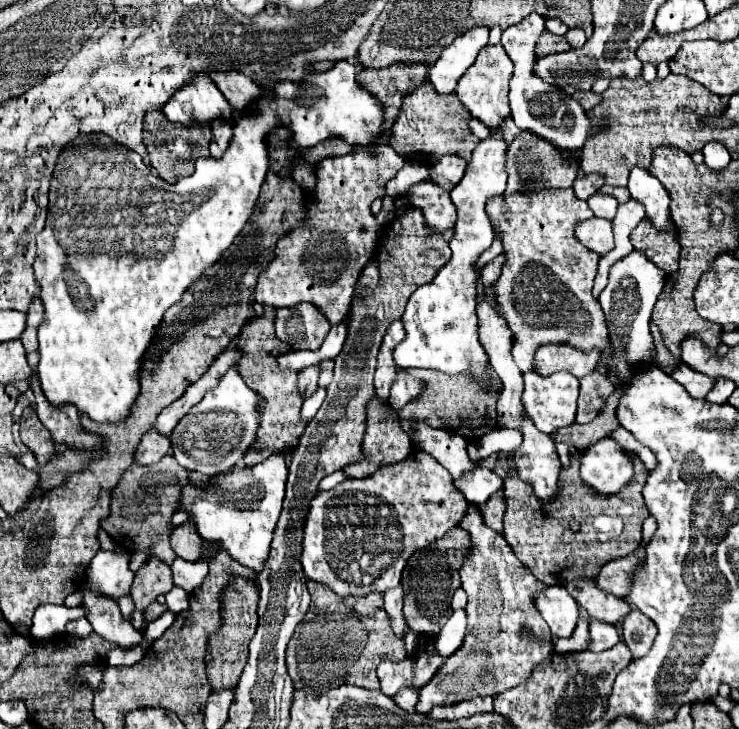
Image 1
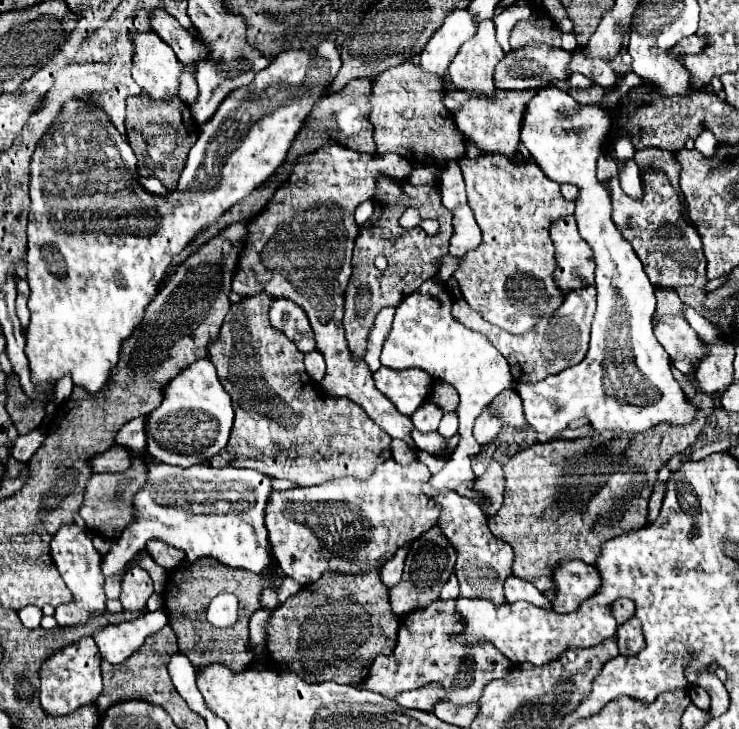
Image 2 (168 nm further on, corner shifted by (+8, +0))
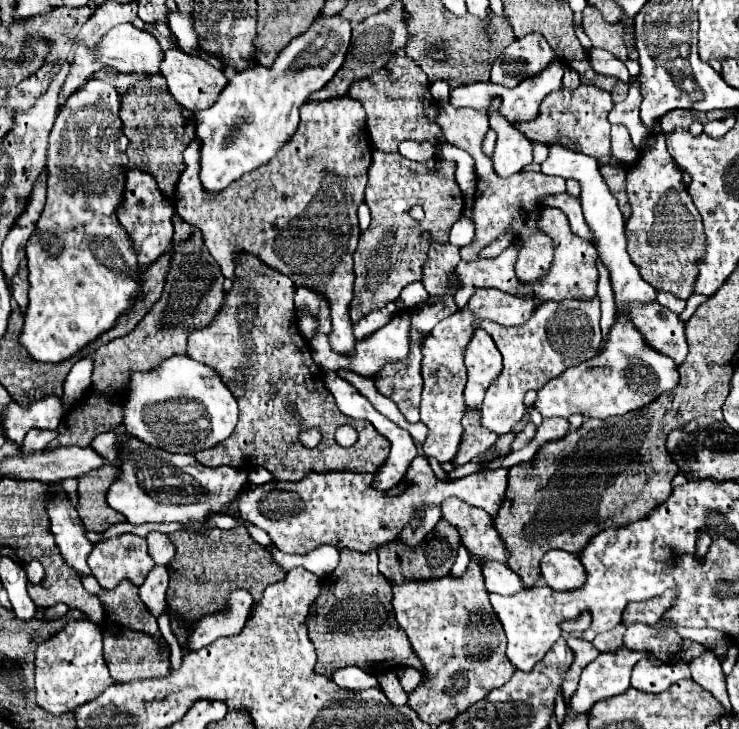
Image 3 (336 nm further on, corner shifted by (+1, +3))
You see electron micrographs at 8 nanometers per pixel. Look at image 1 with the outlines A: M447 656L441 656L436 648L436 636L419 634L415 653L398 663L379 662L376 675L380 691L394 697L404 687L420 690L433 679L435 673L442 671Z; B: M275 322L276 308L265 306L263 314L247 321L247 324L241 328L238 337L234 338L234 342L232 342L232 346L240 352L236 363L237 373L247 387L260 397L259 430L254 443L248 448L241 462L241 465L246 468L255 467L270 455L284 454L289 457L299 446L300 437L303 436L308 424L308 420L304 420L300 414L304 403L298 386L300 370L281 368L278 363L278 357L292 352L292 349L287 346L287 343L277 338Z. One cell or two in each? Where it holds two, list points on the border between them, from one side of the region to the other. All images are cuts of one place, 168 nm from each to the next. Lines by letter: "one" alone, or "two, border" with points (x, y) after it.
A: one
B: one

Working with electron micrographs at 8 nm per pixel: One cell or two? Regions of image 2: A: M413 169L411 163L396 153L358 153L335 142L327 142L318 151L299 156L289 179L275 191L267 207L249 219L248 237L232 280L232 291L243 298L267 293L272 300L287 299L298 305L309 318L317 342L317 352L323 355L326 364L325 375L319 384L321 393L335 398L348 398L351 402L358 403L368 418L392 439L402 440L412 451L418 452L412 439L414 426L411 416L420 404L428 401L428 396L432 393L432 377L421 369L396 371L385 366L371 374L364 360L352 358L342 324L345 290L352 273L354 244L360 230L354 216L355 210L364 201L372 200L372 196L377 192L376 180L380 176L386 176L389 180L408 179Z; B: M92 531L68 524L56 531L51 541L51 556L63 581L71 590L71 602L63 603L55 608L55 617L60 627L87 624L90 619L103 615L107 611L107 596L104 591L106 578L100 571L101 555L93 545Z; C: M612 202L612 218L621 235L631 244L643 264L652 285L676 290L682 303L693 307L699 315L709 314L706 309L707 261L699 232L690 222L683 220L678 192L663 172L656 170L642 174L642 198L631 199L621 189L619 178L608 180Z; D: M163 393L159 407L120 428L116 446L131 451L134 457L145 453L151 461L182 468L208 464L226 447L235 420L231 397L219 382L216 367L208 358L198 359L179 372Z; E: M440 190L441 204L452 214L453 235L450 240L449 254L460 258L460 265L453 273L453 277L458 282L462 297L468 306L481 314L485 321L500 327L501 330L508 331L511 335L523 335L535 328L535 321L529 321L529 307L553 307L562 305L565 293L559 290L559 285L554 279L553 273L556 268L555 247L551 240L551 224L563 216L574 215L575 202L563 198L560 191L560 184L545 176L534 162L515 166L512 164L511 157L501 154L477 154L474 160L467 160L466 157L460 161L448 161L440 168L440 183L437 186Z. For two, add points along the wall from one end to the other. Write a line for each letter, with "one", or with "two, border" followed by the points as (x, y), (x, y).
A: two, border (372, 374), (374, 386), (399, 411), (410, 416)
B: one
C: one
D: two, border (147, 415), (145, 424), (145, 452)
E: two, border (458, 161), (465, 183), (467, 202), (481, 231), (481, 239), (478, 245), (459, 257)

